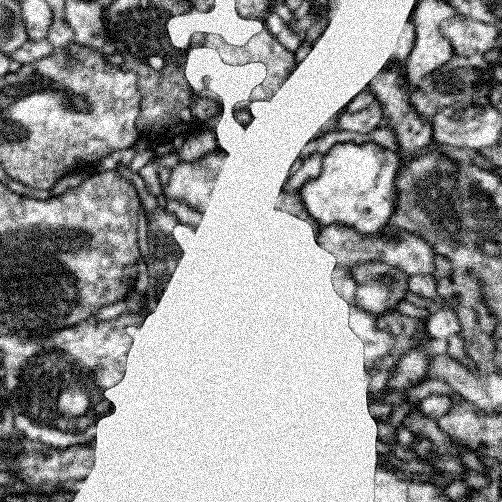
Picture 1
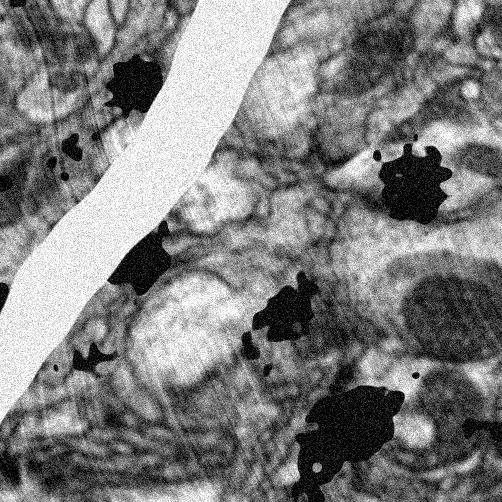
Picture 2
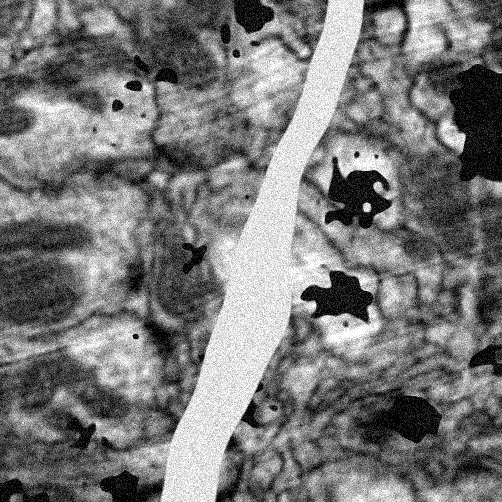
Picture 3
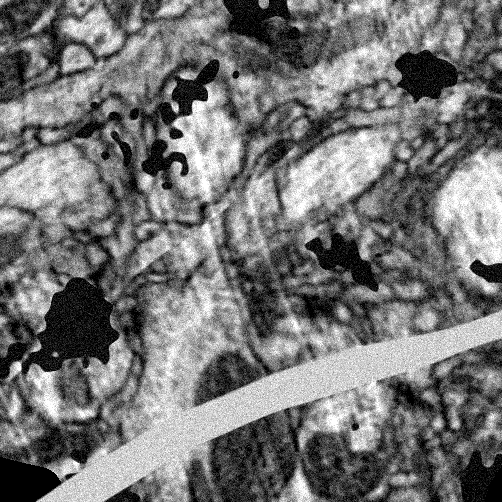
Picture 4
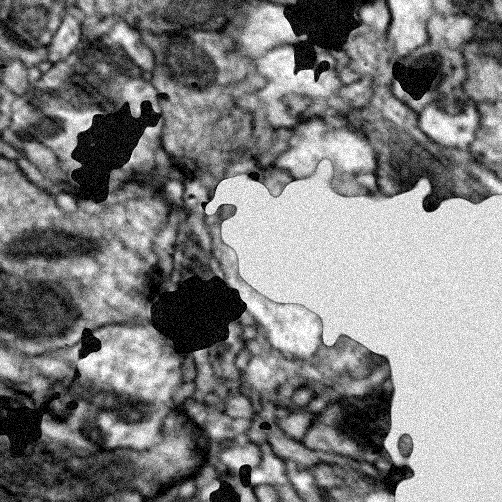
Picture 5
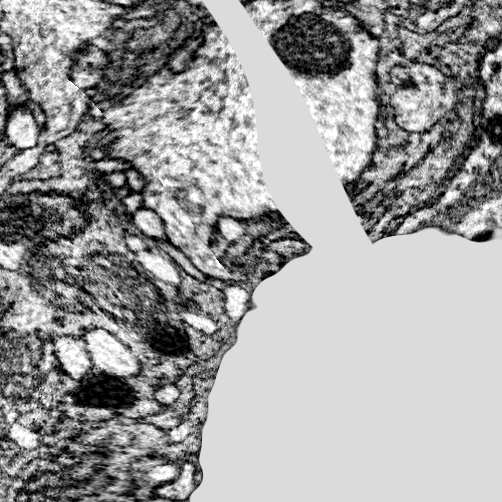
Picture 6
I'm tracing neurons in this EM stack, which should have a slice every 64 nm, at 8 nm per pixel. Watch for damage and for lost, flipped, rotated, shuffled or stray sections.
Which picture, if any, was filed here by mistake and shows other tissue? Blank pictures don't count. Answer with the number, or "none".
6

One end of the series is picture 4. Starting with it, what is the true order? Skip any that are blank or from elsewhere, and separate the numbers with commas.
4, 2, 1, 3, 5

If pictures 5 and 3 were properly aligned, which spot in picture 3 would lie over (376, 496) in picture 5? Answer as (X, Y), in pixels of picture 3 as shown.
(379, 488)

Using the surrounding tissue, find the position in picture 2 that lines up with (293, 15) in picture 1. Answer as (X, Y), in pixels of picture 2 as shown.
(154, 9)

